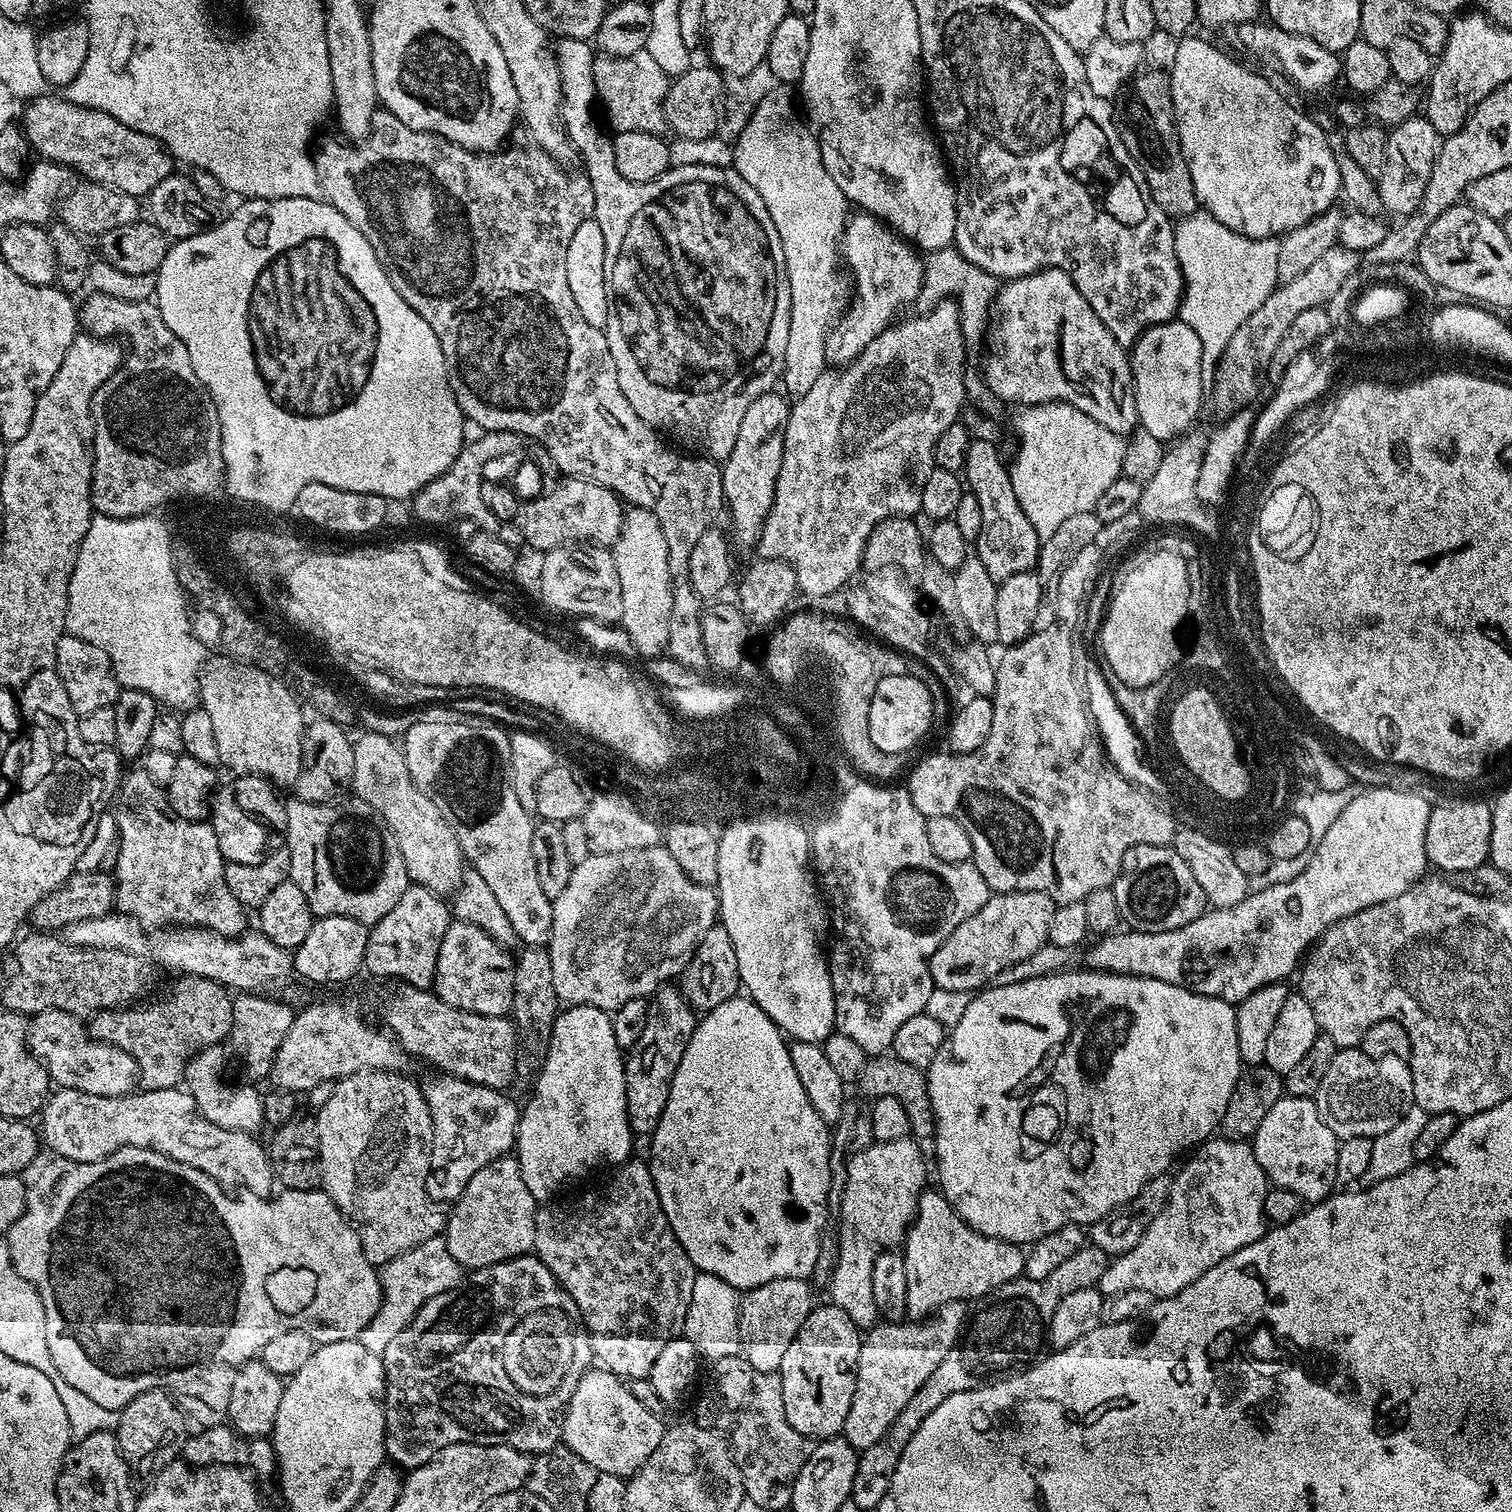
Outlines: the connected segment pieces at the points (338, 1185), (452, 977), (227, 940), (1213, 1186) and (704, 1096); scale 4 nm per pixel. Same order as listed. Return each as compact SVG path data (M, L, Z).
M365 1070L345 1076L343 1080L335 1081L330 1098L315 1113L316 1125L318 1126L318 1146L320 1147L320 1178L323 1191L328 1193L338 1206L341 1214L348 1217L349 1221L358 1229L360 1241L364 1247L364 1256L373 1266L383 1266L390 1262L398 1254L426 1242L426 1238L434 1238L441 1235L446 1228L446 1216L435 1203L428 1199L426 1190L426 1178L430 1166L430 1154L432 1153L432 1119L430 1110L424 1101L424 1094L419 1083L407 1080L400 1072L385 1072L383 1070Z
M453 919L449 923L446 934L442 938L442 946L438 950L438 966L436 967L436 983L434 991L442 1002L455 1008L464 1008L474 1014L487 1016L508 1016L514 1002L514 956L509 949L503 948L486 930L478 930L465 920Z
M109 914L102 918L86 918L86 922L74 922L62 930L62 938L83 948L113 948L137 954L143 953L153 965L174 968L178 974L201 976L223 984L229 990L264 990L267 984L276 984L293 975L293 953L274 946L259 930L248 930L233 938L212 932L208 928L182 928L173 926L157 931L147 940L140 923L123 914Z
M1227 1138L1216 1139L1205 1140L1183 1161L1184 1169L1175 1173L1172 1181L1170 1199L1162 1214L1158 1214L1158 1218L1150 1222L1146 1234L1142 1234L1142 1242L1138 1242L1134 1250L1115 1257L1109 1263L1106 1274L1102 1274L1098 1285L1101 1296L1123 1294L1126 1290L1146 1290L1154 1298L1173 1296L1190 1286L1190 1282L1202 1278L1206 1270L1218 1266L1222 1258L1230 1258L1230 1254L1242 1250L1242 1246L1250 1246L1250 1242L1264 1236L1264 1203L1270 1187L1268 1175L1262 1166L1258 1166L1258 1158L1251 1143Z
M737 994L732 999L714 1006L699 1017L694 1034L686 1046L686 1054L682 1054L682 1062L678 1062L678 1070L674 1070L670 1098L666 1098L666 1110L662 1110L662 1118L650 1137L652 1143L650 1167L654 1186L658 1190L662 1210L678 1242L686 1250L697 1272L714 1274L722 1278L722 1282L738 1290L757 1288L774 1278L802 1280L811 1277L815 1273L818 1262L820 1238L826 1232L824 1223L830 1219L828 1191L832 1177L830 1162L834 1151L833 1133L830 1131L830 1126L818 1114L818 1110L810 1106L810 1098L806 1098L806 1090L802 1090L802 1082L798 1082L798 1074L794 1070L794 1062L790 1062L788 1050L789 1045L780 1029L751 998Z

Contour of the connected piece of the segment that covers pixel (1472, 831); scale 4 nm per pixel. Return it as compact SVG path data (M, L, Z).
M1452 800L1449 804L1436 804L1430 814L1430 822L1426 822L1426 854L1429 865L1444 872L1459 874L1473 870L1476 866L1489 863L1490 830L1492 829L1492 804L1484 800Z

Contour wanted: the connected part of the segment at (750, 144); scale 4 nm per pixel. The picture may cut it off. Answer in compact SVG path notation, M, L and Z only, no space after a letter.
M777 86L754 109L750 122L734 143L735 170L758 190L762 202L766 202L786 258L790 282L790 342L786 342L783 377L775 379L770 390L784 399L806 394L825 371L824 344L846 304L844 284L836 267L842 264L842 237L850 212L847 198L838 190L838 182L824 169L813 129L803 119L795 120L792 96L788 92L791 91L787 87Z

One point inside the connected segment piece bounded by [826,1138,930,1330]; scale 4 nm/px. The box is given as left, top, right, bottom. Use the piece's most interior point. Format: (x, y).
(885, 1181)

